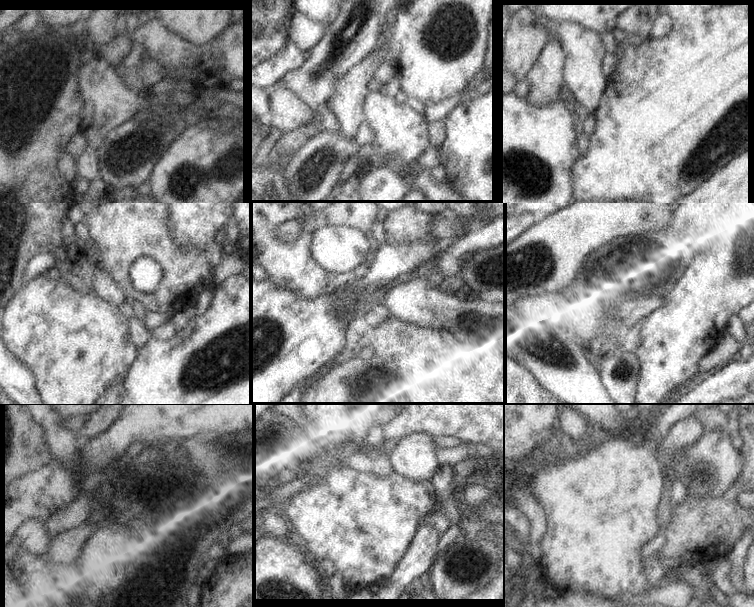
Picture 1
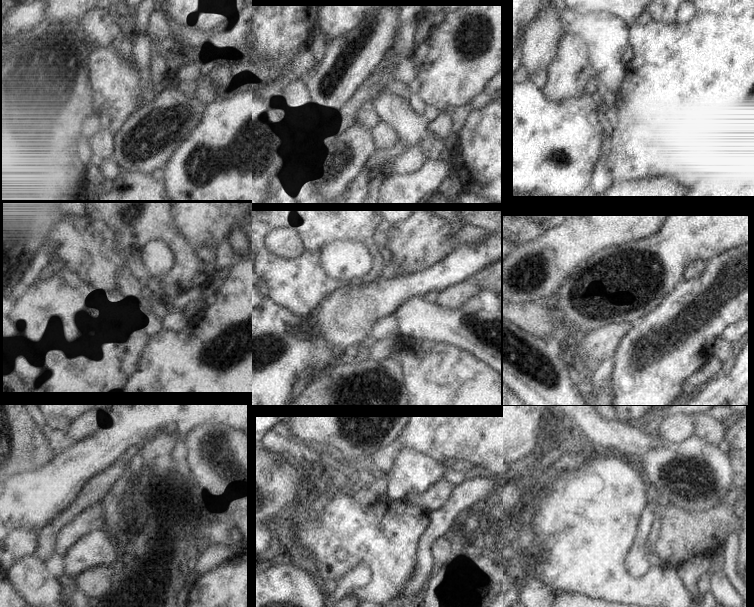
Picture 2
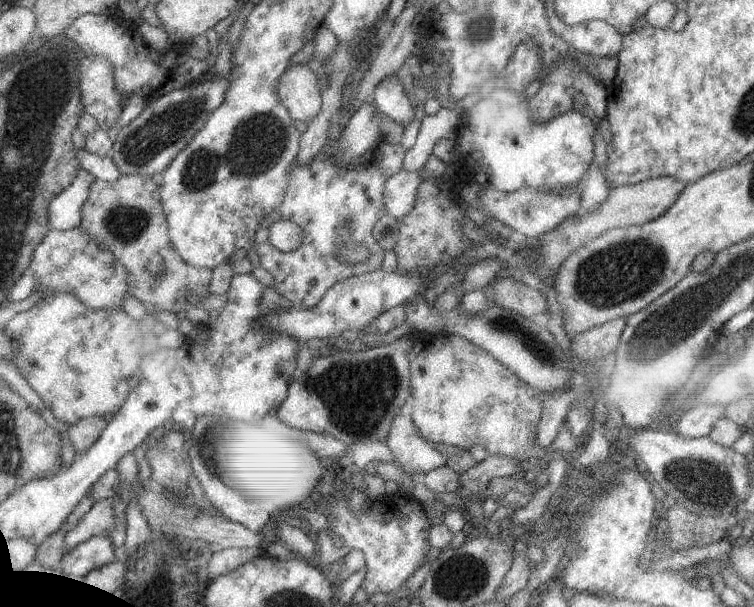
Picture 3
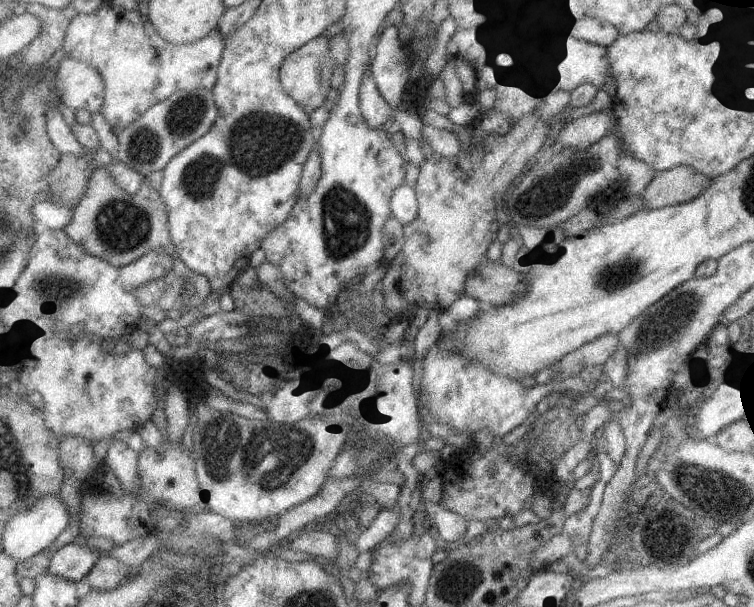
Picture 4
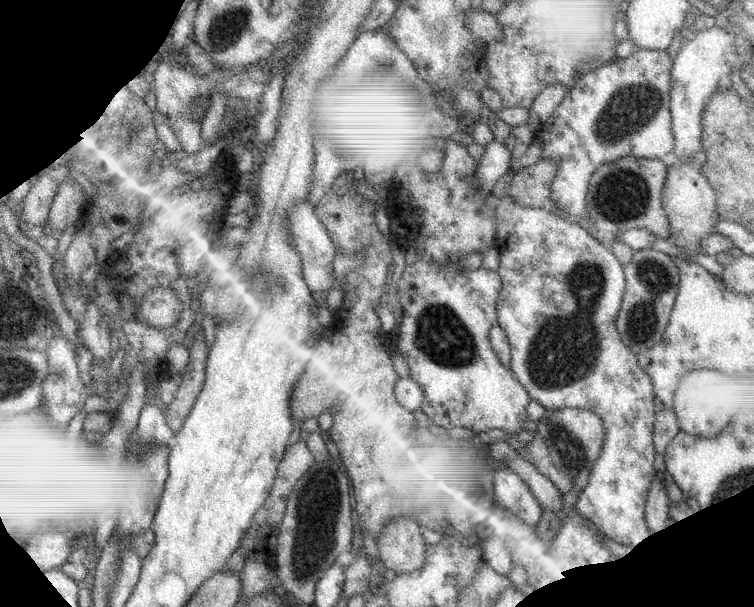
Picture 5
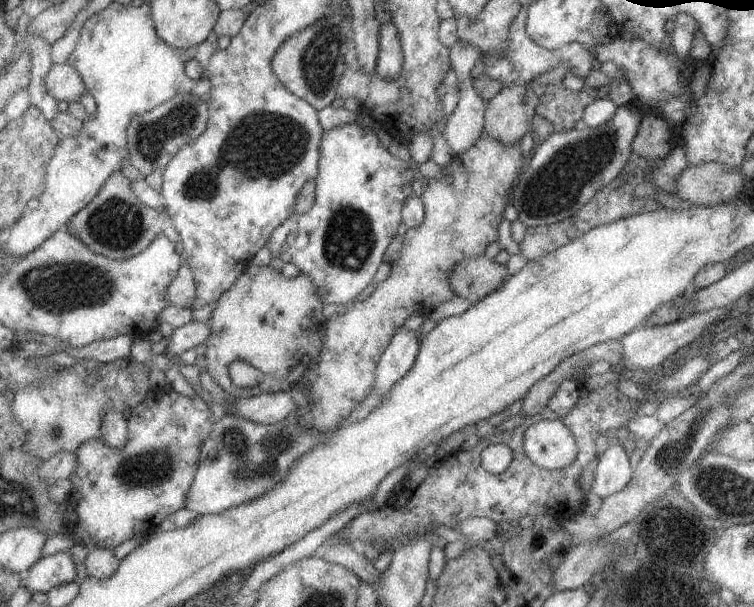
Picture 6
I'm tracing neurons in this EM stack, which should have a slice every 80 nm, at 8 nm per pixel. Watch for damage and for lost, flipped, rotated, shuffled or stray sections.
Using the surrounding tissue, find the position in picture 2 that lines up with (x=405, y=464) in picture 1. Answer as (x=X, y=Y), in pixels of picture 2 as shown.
(x=399, y=486)

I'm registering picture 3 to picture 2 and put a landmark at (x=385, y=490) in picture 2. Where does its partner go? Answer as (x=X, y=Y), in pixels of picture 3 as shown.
(x=381, y=479)

